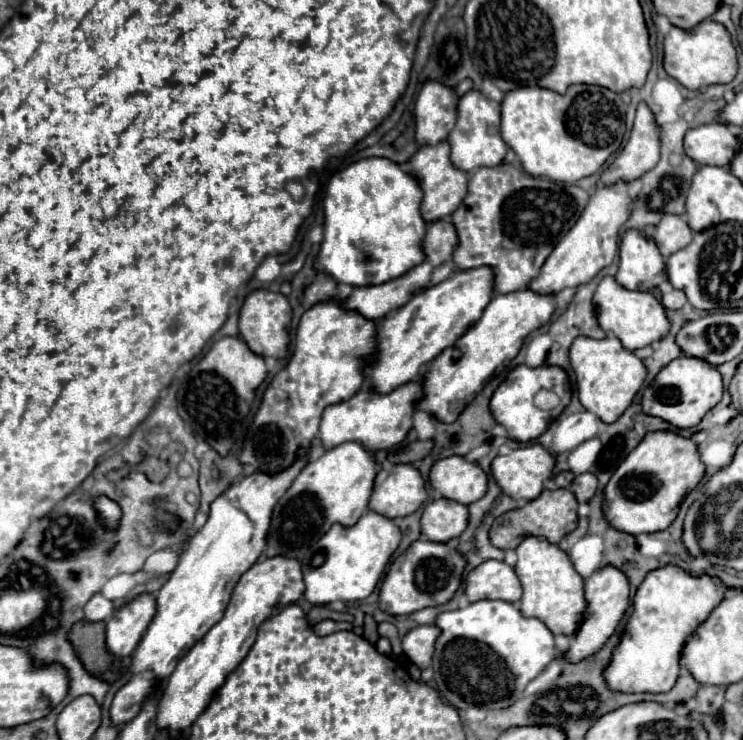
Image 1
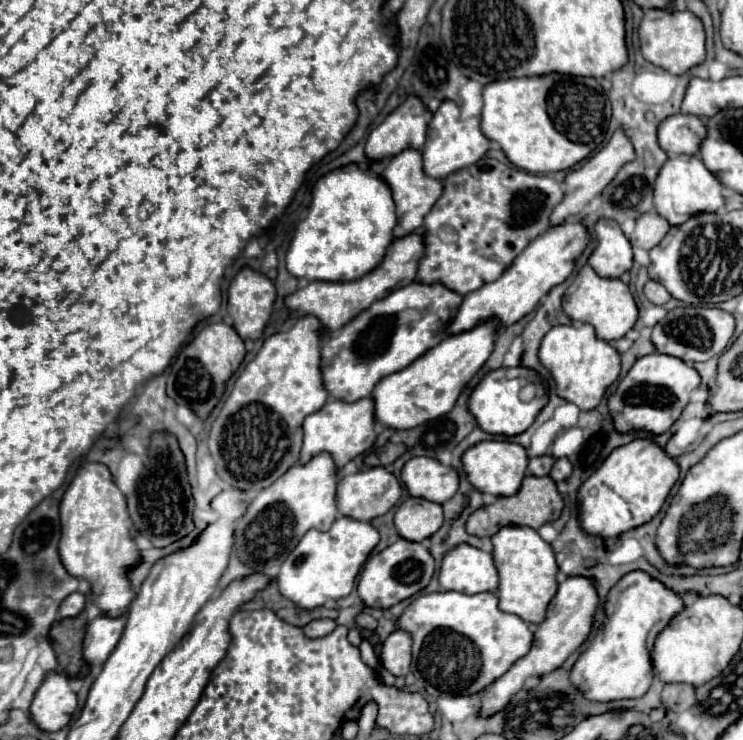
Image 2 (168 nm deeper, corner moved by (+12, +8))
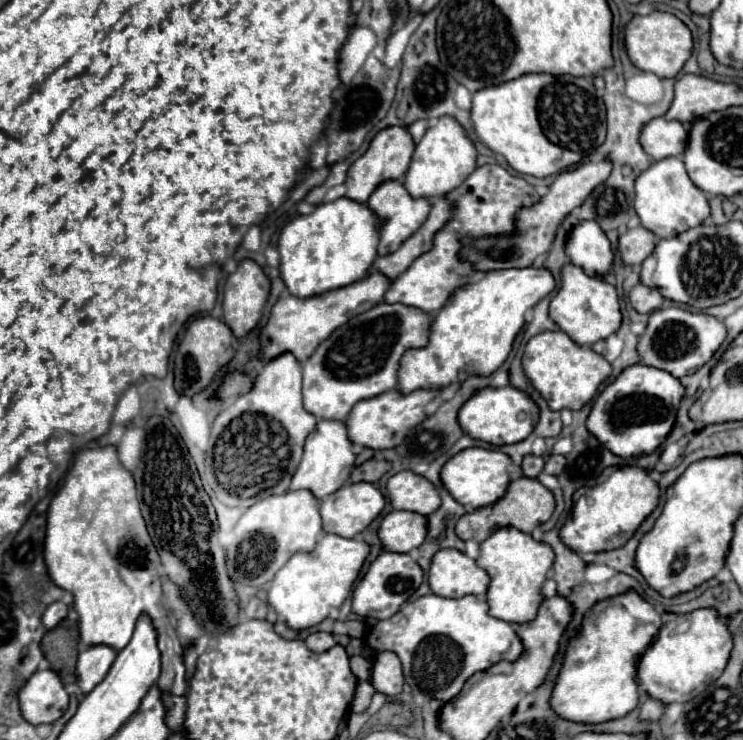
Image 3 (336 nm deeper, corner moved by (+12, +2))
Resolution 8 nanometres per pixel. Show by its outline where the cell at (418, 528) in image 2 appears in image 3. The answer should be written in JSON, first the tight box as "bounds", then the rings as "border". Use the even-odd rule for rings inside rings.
{"bounds":[378,510,426,552],"border":[[[392,510],[382,518],[378,538],[388,552],[410,552],[424,542],[426,526],[426,518],[420,514]]]}

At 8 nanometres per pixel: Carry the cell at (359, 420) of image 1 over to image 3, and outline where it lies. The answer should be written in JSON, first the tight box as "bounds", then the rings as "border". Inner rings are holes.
{"bounds":[288,420,354,500],"border":[[[320,420],[312,432],[312,436],[308,436],[306,444],[304,444],[304,456],[302,462],[296,470],[296,474],[292,476],[292,482],[288,486],[288,492],[294,490],[310,490],[314,498],[322,500],[324,496],[336,492],[338,488],[342,488],[354,468],[354,452],[352,452],[352,444],[348,444],[348,436],[344,436],[344,422],[336,422],[336,420]]]}

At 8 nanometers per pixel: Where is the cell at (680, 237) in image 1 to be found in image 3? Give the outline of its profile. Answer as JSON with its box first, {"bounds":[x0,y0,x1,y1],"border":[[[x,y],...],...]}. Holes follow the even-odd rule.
{"bounds":[618,226,656,266],"border":[[[640,226],[626,230],[618,238],[618,252],[626,266],[642,264],[642,260],[652,254],[654,246],[656,246],[656,236],[652,236],[652,232],[648,232],[646,228],[640,228]]]}

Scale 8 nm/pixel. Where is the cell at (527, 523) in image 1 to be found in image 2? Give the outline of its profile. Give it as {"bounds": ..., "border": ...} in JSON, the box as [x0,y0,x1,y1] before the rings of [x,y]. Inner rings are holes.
{"bounds":[466,476,564,536],"border":[[[526,476],[522,482],[522,488],[518,494],[514,496],[506,496],[506,498],[498,498],[494,504],[482,506],[478,508],[466,522],[466,530],[472,536],[494,536],[500,528],[510,526],[510,524],[518,524],[518,526],[530,526],[534,530],[538,530],[542,524],[548,524],[552,520],[558,520],[562,514],[564,502],[562,496],[556,490],[556,484],[552,482],[550,476]]]}

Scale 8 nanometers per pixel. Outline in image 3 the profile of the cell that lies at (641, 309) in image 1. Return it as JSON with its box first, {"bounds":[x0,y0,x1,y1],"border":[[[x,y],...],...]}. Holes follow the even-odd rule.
{"bounds":[548,262,622,346],"border":[[[570,262],[562,266],[560,288],[558,294],[550,300],[548,314],[560,326],[560,330],[564,330],[576,344],[586,344],[586,346],[608,338],[620,328],[622,322],[616,288],[608,282],[602,282],[600,278],[586,276],[582,268],[576,268]]]}

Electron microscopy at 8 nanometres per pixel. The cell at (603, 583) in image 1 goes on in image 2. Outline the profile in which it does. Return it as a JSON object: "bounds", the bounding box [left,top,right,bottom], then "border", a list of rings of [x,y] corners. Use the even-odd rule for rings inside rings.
{"bounds":[482,576,600,716],"border":[[[584,576],[566,578],[560,584],[558,594],[552,598],[552,602],[548,606],[546,620],[538,626],[538,630],[534,634],[534,644],[532,644],[530,652],[524,658],[520,658],[502,678],[492,682],[492,686],[486,686],[482,690],[482,694],[484,694],[482,714],[488,716],[488,714],[496,714],[496,710],[502,710],[508,704],[508,700],[512,698],[512,694],[516,694],[516,690],[520,690],[524,686],[526,678],[548,674],[548,672],[560,668],[564,664],[564,660],[588,640],[588,636],[592,632],[598,602],[600,602],[600,598],[596,592],[594,578],[584,578]]]}

